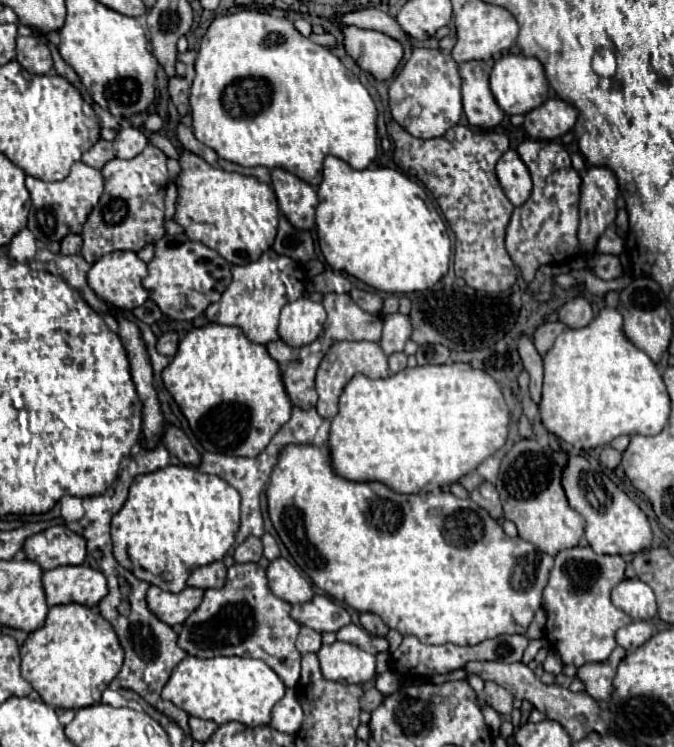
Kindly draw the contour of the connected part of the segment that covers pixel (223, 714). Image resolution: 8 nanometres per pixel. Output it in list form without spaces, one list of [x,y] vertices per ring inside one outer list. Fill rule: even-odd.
[[[186,657],[182,659],[168,683],[162,689],[162,699],[172,701],[188,715],[210,719],[218,725],[238,721],[246,727],[258,727],[270,723],[272,707],[284,697],[284,683],[280,677],[260,659],[252,657]]]

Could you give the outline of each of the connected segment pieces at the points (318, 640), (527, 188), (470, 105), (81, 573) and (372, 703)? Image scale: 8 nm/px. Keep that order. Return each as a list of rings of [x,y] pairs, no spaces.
[[[300,627],[300,635],[298,635],[298,641],[296,641],[296,649],[300,653],[318,651],[320,645],[322,645],[322,637],[320,637],[318,631],[308,629],[308,627]]]
[[[508,149],[496,163],[496,177],[514,207],[520,207],[528,201],[532,193],[532,179],[514,149]]]
[[[466,61],[460,65],[462,77],[462,103],[468,123],[480,129],[494,129],[504,119],[502,109],[496,105],[488,89],[488,67],[484,61]]]
[[[64,565],[44,571],[42,587],[50,607],[60,603],[94,607],[102,597],[108,595],[106,577],[88,565]]]
[[[370,689],[370,691],[366,691],[364,693],[364,697],[360,699],[360,707],[364,709],[364,711],[374,711],[380,703],[384,701],[384,697],[382,697],[382,693],[378,691],[378,689]]]

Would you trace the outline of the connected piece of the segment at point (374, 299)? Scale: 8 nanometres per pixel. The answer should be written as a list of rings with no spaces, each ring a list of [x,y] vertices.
[[[352,289],[352,291],[350,291],[350,297],[352,297],[354,303],[356,303],[360,309],[364,309],[366,313],[380,315],[380,311],[382,311],[382,299],[380,299],[380,295],[370,293],[370,291],[362,291],[362,289]]]

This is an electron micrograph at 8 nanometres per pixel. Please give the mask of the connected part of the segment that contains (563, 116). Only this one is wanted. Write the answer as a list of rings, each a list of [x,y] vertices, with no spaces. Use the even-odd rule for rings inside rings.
[[[550,99],[524,115],[524,129],[532,139],[556,139],[566,135],[576,123],[576,109],[562,99]]]

